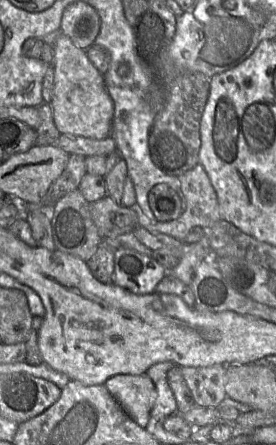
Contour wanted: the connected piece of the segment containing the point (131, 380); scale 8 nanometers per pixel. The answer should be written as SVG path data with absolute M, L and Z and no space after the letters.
M146 373L118 374L108 378L104 386L124 412L145 429L157 398L155 386L149 376Z

